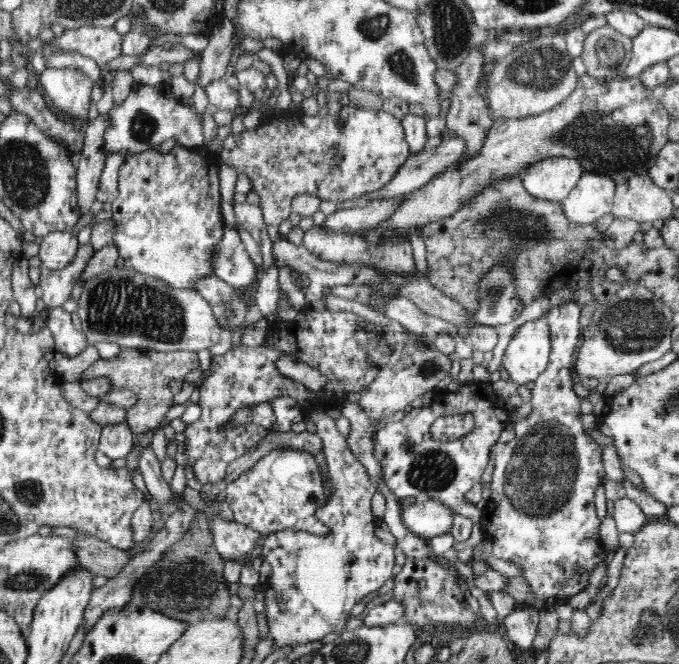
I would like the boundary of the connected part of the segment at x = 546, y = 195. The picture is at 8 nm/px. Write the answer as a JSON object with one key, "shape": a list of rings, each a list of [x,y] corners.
{"shape":[[[556,157],[531,164],[521,177],[530,195],[559,202],[578,184],[583,171],[578,159]]]}

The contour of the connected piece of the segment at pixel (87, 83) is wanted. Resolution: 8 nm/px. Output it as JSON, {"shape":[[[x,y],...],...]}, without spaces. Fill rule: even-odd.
{"shape":[[[47,68],[39,74],[39,88],[44,91],[44,99],[52,110],[67,118],[72,118],[78,125],[87,120],[88,109],[91,104],[90,93],[95,83],[82,73],[80,69],[68,68]]]}

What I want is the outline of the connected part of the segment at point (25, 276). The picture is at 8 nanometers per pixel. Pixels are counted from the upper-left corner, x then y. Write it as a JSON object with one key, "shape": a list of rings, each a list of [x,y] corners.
{"shape":[[[26,258],[18,260],[13,267],[11,277],[13,296],[20,305],[22,317],[32,317],[35,314],[38,300],[37,288],[29,278],[29,264],[27,261]]]}

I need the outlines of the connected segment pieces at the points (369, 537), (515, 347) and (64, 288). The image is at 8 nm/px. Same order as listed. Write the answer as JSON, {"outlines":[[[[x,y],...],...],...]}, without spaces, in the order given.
{"outlines":[[[[321,410],[310,413],[310,419],[316,424],[317,434],[322,437],[322,454],[328,464],[328,476],[332,483],[327,501],[316,512],[316,519],[329,528],[329,533],[314,535],[298,529],[286,529],[268,534],[262,544],[261,559],[269,562],[272,567],[272,573],[263,588],[265,616],[269,624],[269,636],[278,648],[286,644],[290,648],[296,648],[306,642],[322,640],[332,632],[340,632],[346,626],[352,608],[364,596],[382,588],[384,582],[393,576],[392,568],[396,563],[396,548],[382,543],[374,535],[379,520],[372,514],[370,502],[376,486],[370,481],[367,470],[350,451],[346,437],[337,429],[335,420],[330,415]]],[[[547,318],[520,326],[502,357],[501,364],[510,374],[510,381],[519,386],[532,385],[546,371],[550,348]]],[[[91,242],[80,245],[76,258],[62,270],[52,270],[43,265],[40,269],[40,291],[47,308],[58,308],[70,299],[72,289],[95,254]]]]}

